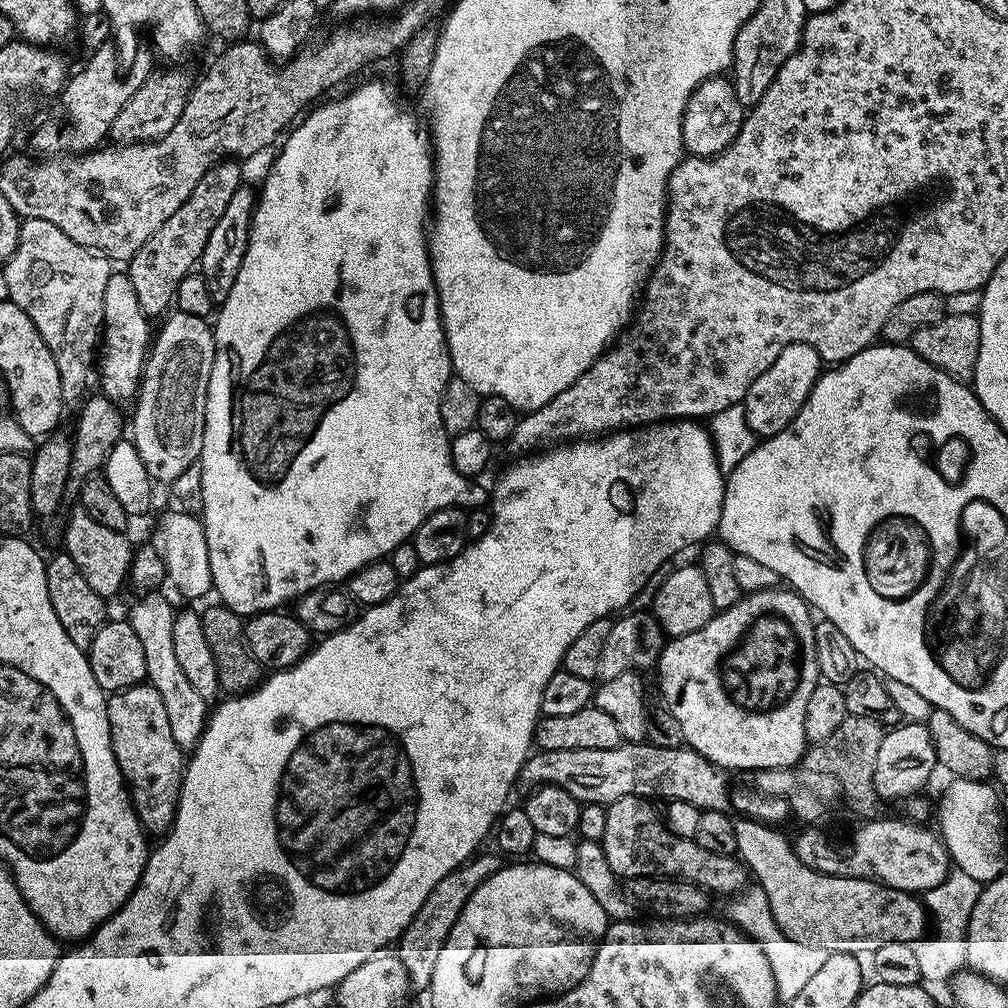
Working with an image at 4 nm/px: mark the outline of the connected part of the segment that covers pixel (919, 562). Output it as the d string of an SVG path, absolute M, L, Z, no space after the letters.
M884 512L884 516L864 532L864 544L860 544L860 572L864 572L864 584L868 584L884 604L908 604L916 592L924 592L924 584L928 584L932 572L936 572L936 544L932 544L932 532L928 532L912 512Z

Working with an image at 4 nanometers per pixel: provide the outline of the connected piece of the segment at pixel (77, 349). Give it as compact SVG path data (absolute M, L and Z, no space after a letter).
M30 218L21 223L18 246L8 263L3 265L2 275L6 278L8 299L32 319L38 334L42 334L42 342L46 342L46 346L50 346L50 354L54 354L54 366L58 366L58 382L62 382L60 397L65 405L79 405L89 395L88 379L91 376L93 379L98 345L102 340L106 282L113 271L113 261L108 257L74 242L74 238L62 234L62 230L58 230L58 226L53 226L51 222L42 222L42 218Z

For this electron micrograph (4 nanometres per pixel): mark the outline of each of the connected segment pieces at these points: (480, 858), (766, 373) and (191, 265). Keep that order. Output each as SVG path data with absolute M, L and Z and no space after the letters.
M477 855L467 864L461 864L450 874L446 874L446 878L442 878L442 882L438 882L438 886L434 886L434 890L430 890L426 902L422 902L422 910L418 910L418 914L414 914L410 926L406 926L406 930L400 935L398 955L402 958L402 966L406 966L408 982L413 989L431 989L432 975L434 974L434 965L438 962L438 954L442 954L442 946L446 942L450 930L454 930L454 922L458 922L458 914L462 910L462 906L466 906L470 894L474 894L477 886L495 874L502 866L501 857L496 856Z
M791 344L754 378L750 390L742 401L746 422L750 430L756 433L757 437L767 438L778 434L792 419L802 410L810 390L816 385L822 375L822 361L818 350L809 344Z
M225 158L202 174L202 182L194 186L190 198L186 198L186 202L182 202L182 206L178 206L166 222L162 222L161 228L148 239L146 246L142 246L142 250L127 261L126 271L130 282L134 282L134 294L138 294L138 306L142 306L145 316L163 317L173 307L178 282L182 282L182 278L186 278L186 274L199 265L210 230L214 230L218 218L222 218L234 190L242 187L240 168L236 164L239 163L235 159Z

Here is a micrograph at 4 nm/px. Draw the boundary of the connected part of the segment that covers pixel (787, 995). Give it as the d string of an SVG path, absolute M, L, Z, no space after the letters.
M759 886L745 887L744 891L731 901L731 904L731 923L739 931L741 928L749 936L747 938L749 941L760 944L766 958L770 958L770 970L774 970L777 997L784 1002L793 1000L808 985L812 975L826 963L829 953L826 950L818 950L814 946L802 946L802 942L794 942L786 938L774 920L766 894Z

